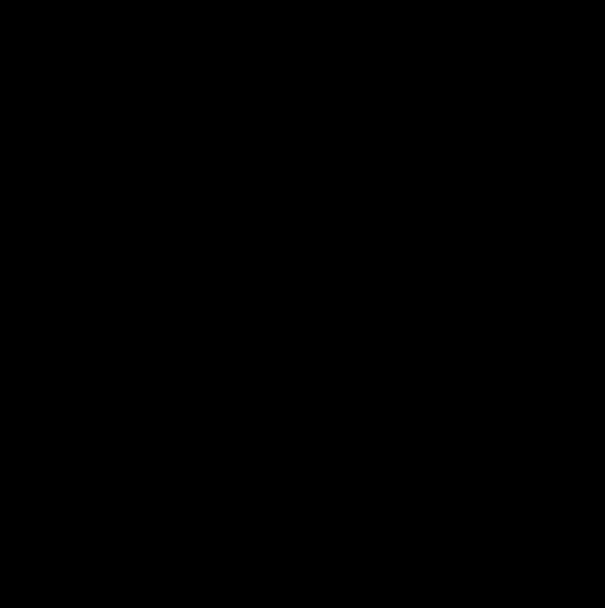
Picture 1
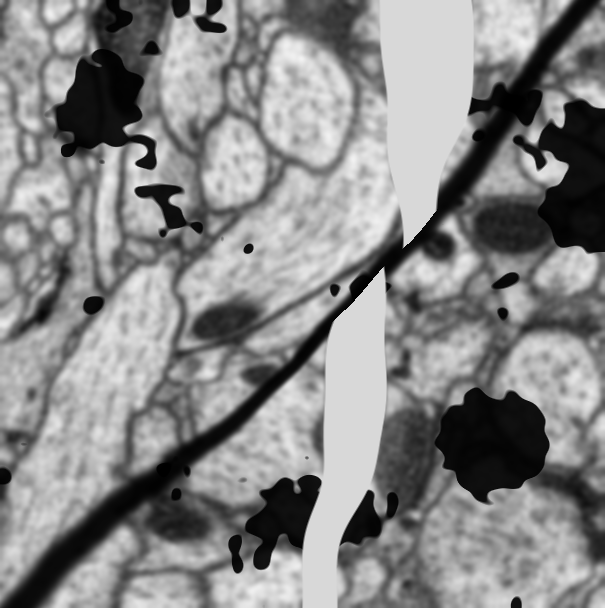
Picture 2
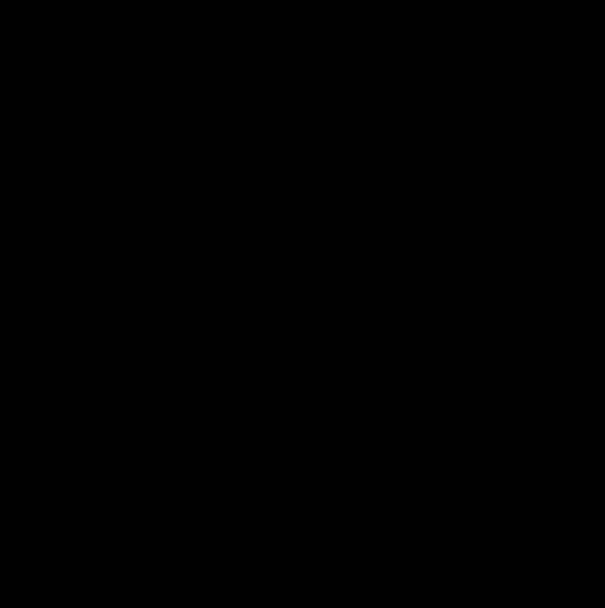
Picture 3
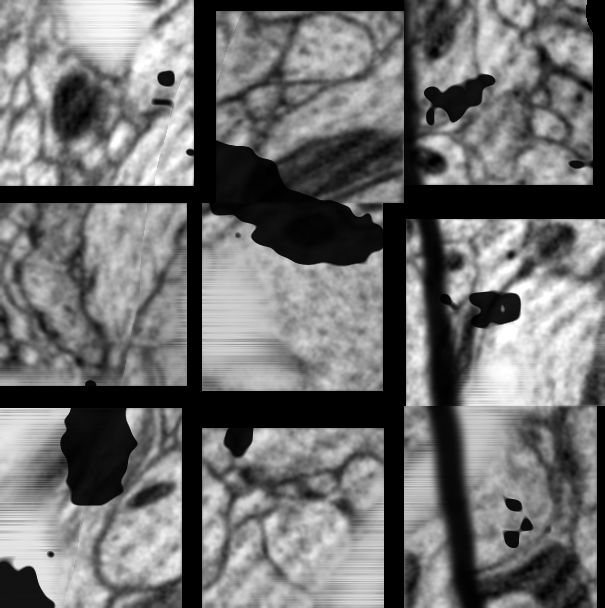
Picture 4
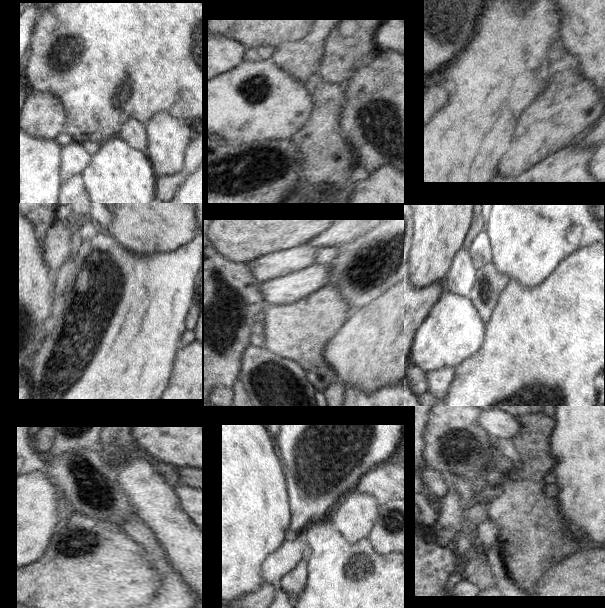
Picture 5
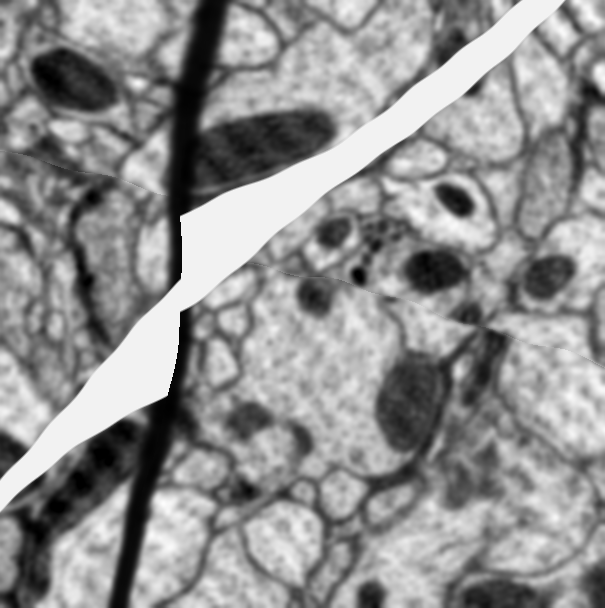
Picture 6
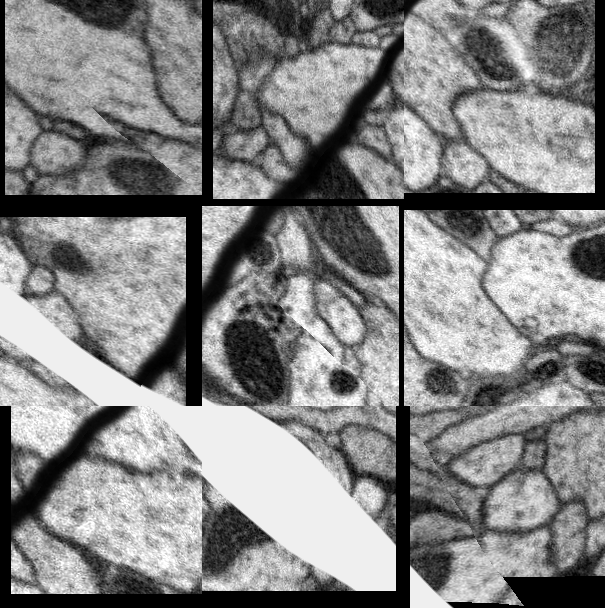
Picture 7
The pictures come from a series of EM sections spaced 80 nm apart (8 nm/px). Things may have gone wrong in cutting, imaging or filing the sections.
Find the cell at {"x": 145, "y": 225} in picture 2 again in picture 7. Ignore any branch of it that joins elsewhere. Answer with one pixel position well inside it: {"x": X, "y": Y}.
{"x": 413, "y": 62}

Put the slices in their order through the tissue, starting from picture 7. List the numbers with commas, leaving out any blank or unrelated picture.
7, 5, 6, 4, 2

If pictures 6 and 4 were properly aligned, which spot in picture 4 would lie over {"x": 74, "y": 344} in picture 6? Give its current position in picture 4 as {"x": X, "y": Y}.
{"x": 49, "y": 366}

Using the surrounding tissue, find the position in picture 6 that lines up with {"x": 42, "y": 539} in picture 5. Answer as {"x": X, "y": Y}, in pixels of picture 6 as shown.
{"x": 431, "y": 61}

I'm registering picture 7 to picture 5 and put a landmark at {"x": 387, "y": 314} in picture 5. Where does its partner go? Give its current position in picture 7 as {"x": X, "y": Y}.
{"x": 431, "y": 62}

